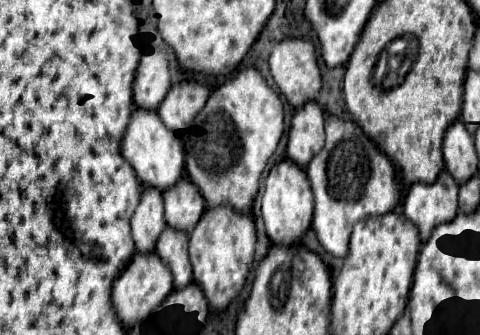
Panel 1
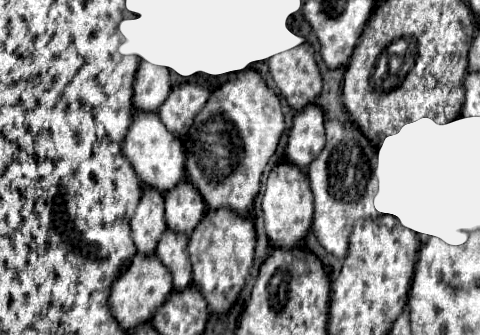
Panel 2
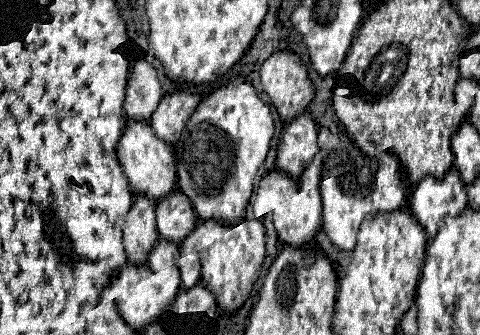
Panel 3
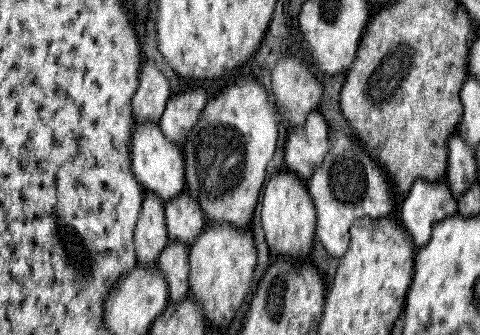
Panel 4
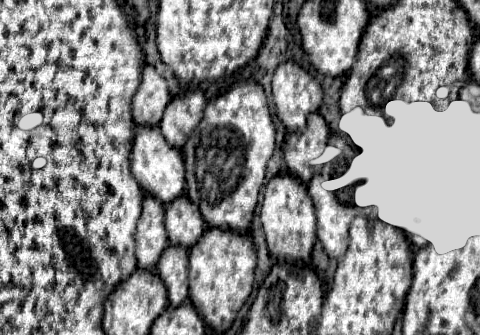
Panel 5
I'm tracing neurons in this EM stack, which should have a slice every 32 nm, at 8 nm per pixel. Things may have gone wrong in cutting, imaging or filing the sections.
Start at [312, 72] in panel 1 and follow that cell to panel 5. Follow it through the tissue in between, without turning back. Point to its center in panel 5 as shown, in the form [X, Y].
[296, 95]

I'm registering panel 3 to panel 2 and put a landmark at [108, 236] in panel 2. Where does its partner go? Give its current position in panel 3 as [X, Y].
[99, 242]

